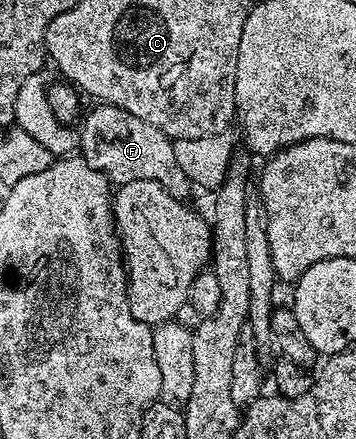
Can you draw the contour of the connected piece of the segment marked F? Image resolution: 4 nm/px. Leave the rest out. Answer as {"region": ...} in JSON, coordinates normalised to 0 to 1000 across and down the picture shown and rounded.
{"region":[[[267,237],[242,260],[244,253],[228,269],[233,289],[216,296],[236,369],[301,399],[315,417],[343,419],[379,405],[404,405],[452,419],[492,451],[534,453],[542,421],[500,380],[486,351],[486,321],[463,301],[430,292],[430,282],[407,282],[407,273],[385,273],[385,264],[326,241]]]}

